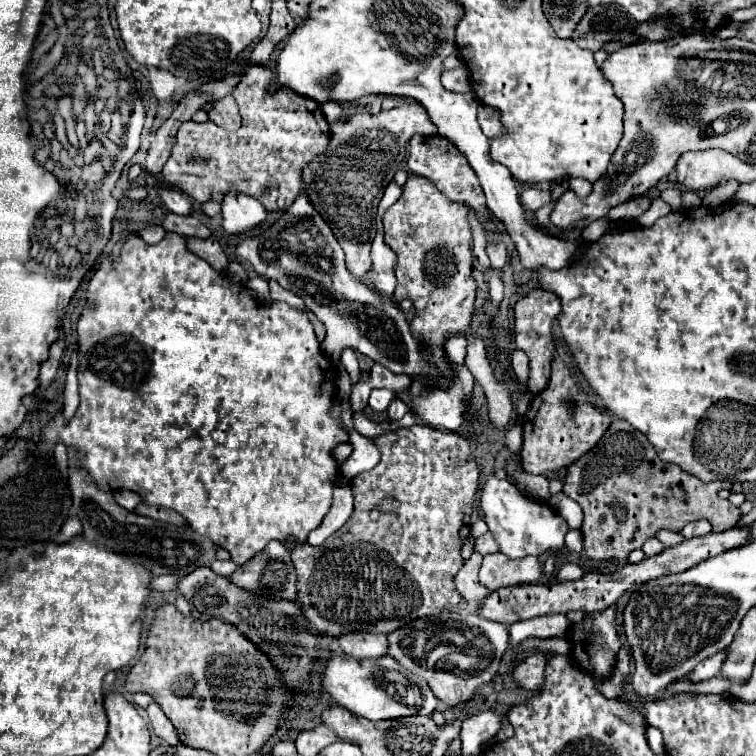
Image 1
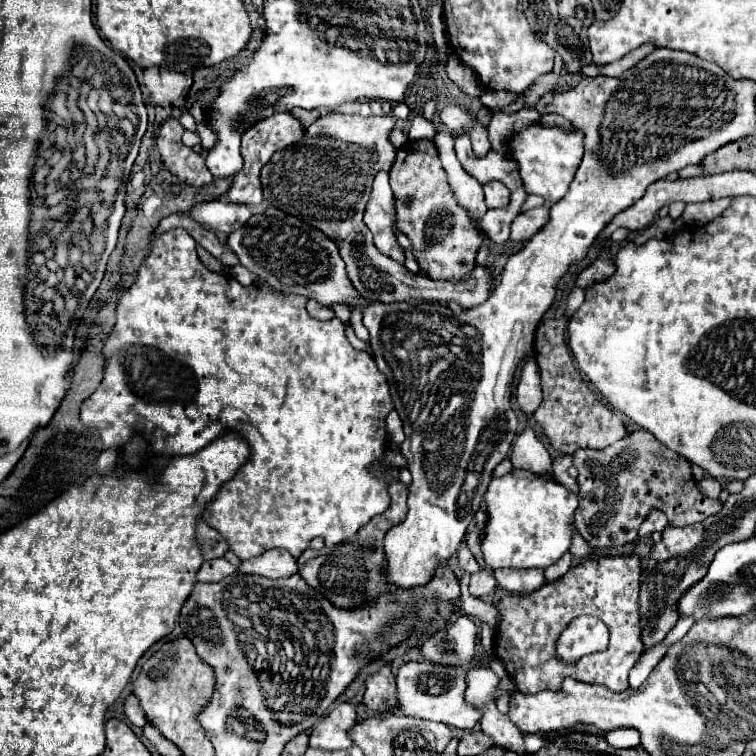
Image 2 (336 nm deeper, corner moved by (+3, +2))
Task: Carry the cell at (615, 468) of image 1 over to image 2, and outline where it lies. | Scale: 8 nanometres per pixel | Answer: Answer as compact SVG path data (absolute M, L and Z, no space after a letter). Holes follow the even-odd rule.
M632 430L602 450L580 448L572 454L572 460L578 470L576 482L580 486L574 524L594 548L620 546L636 540L638 528L652 508L662 510L670 526L702 522L722 508L718 498L708 498L700 492L692 476L692 464L684 456L668 450L646 430Z

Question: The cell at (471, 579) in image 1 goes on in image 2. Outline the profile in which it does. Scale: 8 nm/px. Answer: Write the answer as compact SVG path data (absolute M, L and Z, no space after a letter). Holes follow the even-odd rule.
M480 570L480 572L470 576L470 594L472 596L484 598L484 596L492 594L494 590L496 590L496 578L490 572Z

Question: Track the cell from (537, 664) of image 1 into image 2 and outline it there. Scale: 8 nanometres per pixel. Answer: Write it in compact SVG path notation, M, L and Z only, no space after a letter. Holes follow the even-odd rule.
M636 556L588 558L570 568L562 578L540 586L528 596L504 596L496 608L502 614L502 624L496 632L494 650L504 660L508 674L522 694L542 690L558 692L564 678L576 678L586 684L606 686L612 692L628 690L628 674L644 652L640 642L640 560ZM578 616L596 616L610 630L610 644L600 654L588 654L570 666L556 658L554 642L562 630Z

